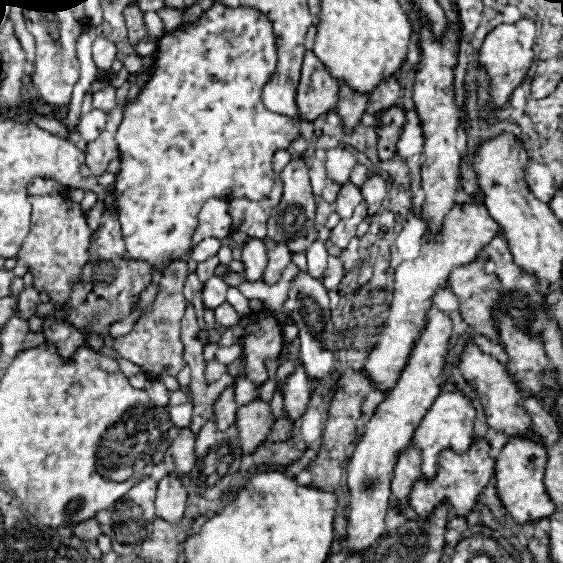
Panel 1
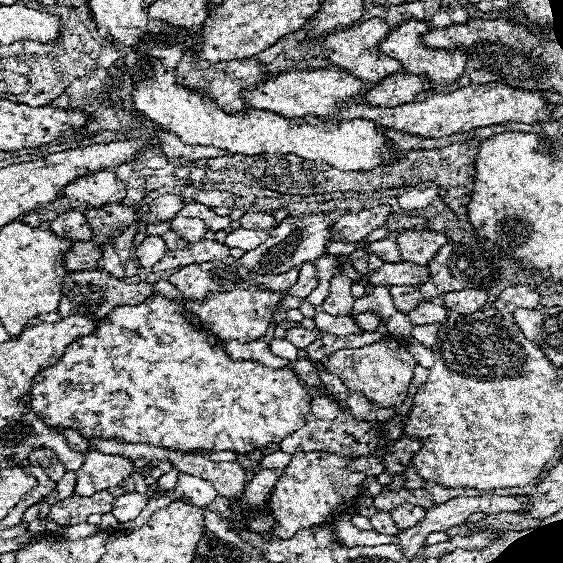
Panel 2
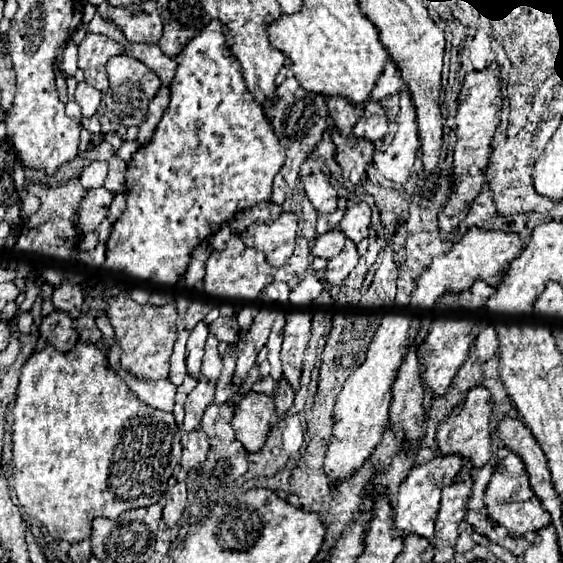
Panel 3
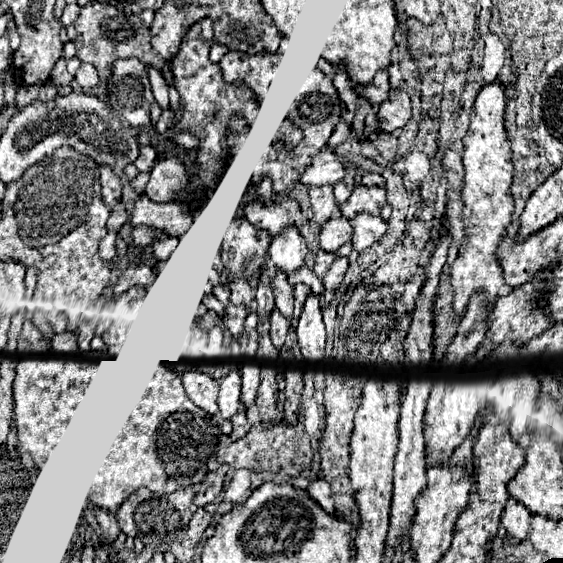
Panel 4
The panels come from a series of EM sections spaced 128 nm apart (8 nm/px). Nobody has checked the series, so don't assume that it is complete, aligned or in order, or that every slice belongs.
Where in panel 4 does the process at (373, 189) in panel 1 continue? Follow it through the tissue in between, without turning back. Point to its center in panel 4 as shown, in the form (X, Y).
(366, 199)

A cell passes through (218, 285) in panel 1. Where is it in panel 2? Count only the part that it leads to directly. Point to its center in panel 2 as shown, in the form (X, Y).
(338, 324)

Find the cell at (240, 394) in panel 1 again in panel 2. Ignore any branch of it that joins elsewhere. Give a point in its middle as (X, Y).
(388, 249)

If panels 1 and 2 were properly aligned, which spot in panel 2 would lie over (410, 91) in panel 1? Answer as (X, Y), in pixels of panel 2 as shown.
(65, 204)

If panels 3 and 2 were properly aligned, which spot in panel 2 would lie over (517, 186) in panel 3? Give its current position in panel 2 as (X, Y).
(79, 68)

